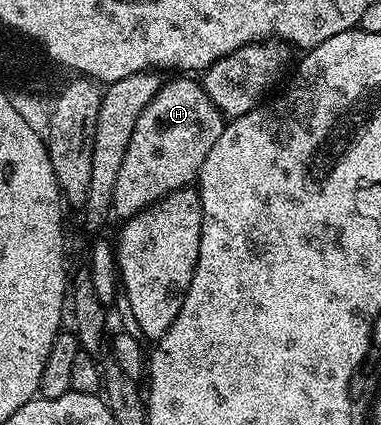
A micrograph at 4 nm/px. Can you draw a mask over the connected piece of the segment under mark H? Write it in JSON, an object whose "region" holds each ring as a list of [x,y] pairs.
{"region":[[[171,77],[168,81],[160,82],[159,88],[155,96],[149,101],[149,105],[145,105],[145,109],[141,109],[141,117],[137,117],[137,125],[133,125],[133,137],[129,137],[129,149],[125,149],[125,157],[121,161],[121,169],[117,172],[117,181],[113,184],[113,201],[111,202],[111,211],[113,215],[119,218],[119,221],[132,219],[139,211],[144,211],[146,207],[152,207],[158,199],[164,199],[170,191],[176,191],[182,187],[194,184],[199,178],[199,170],[205,161],[205,157],[209,157],[209,149],[213,149],[213,145],[217,142],[217,137],[221,137],[225,126],[225,116],[219,111],[217,105],[213,103],[209,95],[203,88],[202,82],[195,77]]]}

